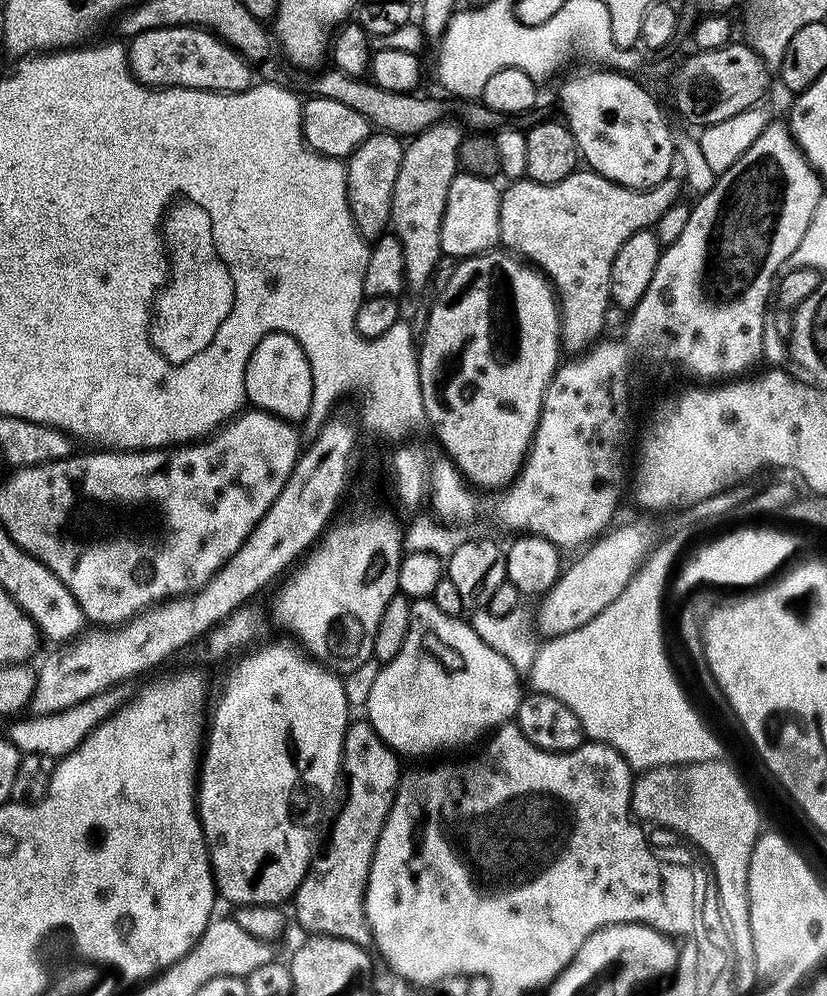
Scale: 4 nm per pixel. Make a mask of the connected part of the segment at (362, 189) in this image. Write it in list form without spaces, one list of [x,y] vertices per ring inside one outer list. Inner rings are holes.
[[[378,130],[369,133],[347,159],[347,204],[356,228],[366,241],[385,235],[391,223],[391,200],[404,149],[405,145],[399,137]]]

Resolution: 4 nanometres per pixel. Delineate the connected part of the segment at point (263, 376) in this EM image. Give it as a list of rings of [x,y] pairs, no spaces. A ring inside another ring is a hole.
[[[272,332],[254,346],[250,362],[246,362],[246,400],[253,409],[268,412],[289,422],[302,422],[310,410],[310,398],[314,395],[313,361],[290,334]]]

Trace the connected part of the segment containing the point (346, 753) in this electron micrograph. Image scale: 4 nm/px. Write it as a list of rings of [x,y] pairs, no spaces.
[[[367,718],[353,719],[349,723],[340,759],[342,780],[346,785],[342,792],[344,805],[336,817],[331,817],[332,829],[328,832],[324,856],[317,855],[308,865],[290,901],[291,907],[296,907],[296,920],[304,934],[342,938],[365,950],[373,947],[364,913],[364,891],[382,826],[400,786],[402,767],[396,760],[400,761],[397,753],[375,732]]]

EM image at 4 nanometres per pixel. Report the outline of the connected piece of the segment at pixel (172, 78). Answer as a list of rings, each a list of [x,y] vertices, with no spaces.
[[[174,26],[146,30],[127,45],[128,70],[149,88],[197,88],[207,92],[245,92],[254,83],[253,65],[225,40],[205,28]]]

